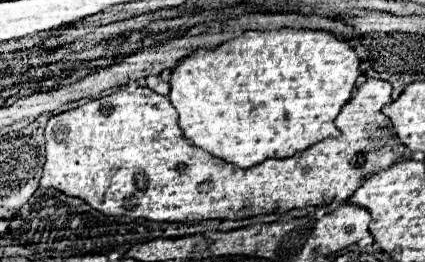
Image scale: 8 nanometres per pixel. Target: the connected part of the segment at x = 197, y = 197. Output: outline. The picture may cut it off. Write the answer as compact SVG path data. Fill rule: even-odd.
M366 78L366 82L354 90L352 98L344 104L334 120L336 128L340 130L338 138L316 142L290 158L268 158L252 168L238 168L194 144L188 144L188 138L178 128L178 112L166 96L152 92L148 86L138 86L134 92L118 90L90 100L74 110L54 114L48 120L46 162L40 186L52 186L68 196L78 196L108 216L184 224L196 224L210 218L242 220L304 206L336 206L348 200L360 188L366 176L392 166L396 158L404 154L406 148L400 144L392 122L382 114L382 106L388 102L392 102L392 84L380 78Z

